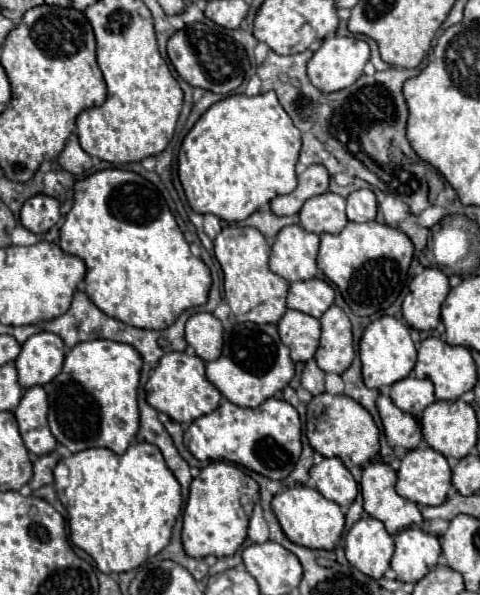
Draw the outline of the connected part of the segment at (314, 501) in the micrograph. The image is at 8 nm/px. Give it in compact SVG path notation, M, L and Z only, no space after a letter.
M296 486L296 488L286 488L278 492L272 498L272 510L288 536L290 542L296 542L306 548L316 548L316 550L332 550L344 530L344 512L336 502L326 500L318 490L308 488L308 486Z

